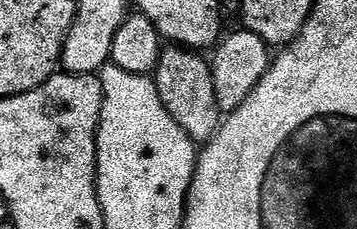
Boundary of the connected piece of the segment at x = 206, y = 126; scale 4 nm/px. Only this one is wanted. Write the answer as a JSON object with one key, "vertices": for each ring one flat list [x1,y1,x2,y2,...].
{"vertices":[[164,47,159,53,153,79,165,102,165,110,177,118,177,126,181,126,181,130,185,130,185,134,189,134,196,145,205,146,219,133,221,113,210,63,199,56,202,55,190,48]]}

